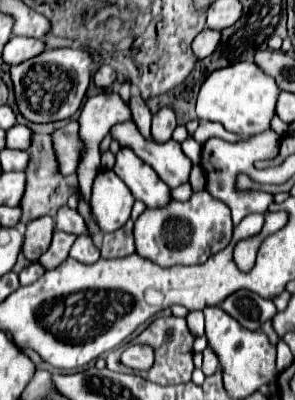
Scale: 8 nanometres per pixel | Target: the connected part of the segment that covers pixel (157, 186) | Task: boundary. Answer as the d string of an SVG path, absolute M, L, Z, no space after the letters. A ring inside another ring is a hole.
M120 148L116 154L114 172L126 182L132 196L146 204L146 208L166 208L172 202L172 190L160 180L150 164L134 156L128 148Z

